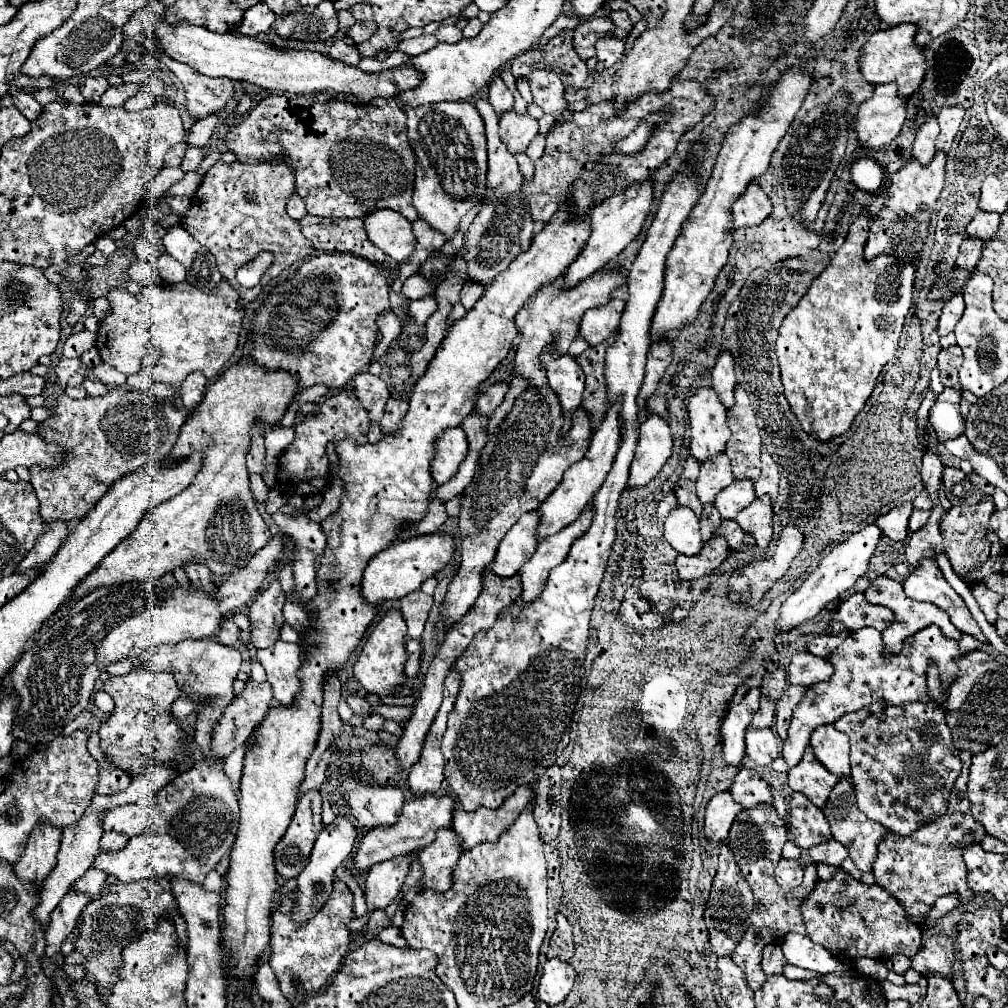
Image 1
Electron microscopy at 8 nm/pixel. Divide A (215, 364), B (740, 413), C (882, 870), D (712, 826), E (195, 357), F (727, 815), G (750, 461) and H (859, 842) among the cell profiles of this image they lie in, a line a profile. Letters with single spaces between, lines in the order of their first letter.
A E
B G
C
D F
H

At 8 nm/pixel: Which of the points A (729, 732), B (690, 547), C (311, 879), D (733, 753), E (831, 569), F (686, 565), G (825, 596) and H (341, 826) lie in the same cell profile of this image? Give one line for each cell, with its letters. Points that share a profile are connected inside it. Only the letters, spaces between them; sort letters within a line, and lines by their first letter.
A D
B
C H
E G
F

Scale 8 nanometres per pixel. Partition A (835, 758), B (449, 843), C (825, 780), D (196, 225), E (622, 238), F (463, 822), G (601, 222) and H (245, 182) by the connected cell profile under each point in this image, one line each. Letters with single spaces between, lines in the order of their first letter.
A
B
C
D H
E G
F

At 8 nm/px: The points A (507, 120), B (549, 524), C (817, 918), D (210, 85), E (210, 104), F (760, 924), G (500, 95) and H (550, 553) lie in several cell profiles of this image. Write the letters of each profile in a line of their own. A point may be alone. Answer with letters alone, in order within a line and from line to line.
A
B
C
D E
F
G
H

